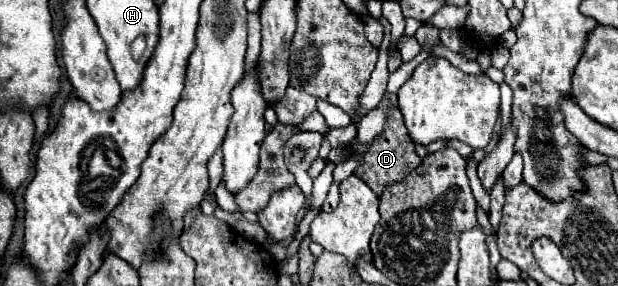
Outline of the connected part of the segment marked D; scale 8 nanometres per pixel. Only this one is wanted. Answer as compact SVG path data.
M390 108L388 116L386 116L386 126L384 130L368 144L360 144L356 138L348 144L350 152L354 154L362 154L364 160L362 164L354 170L354 174L358 178L362 178L378 196L382 194L382 188L386 188L386 184L398 184L398 180L404 180L414 168L418 168L418 164L422 162L422 158L416 154L412 140L406 134L406 126L402 122L402 114L398 108Z

